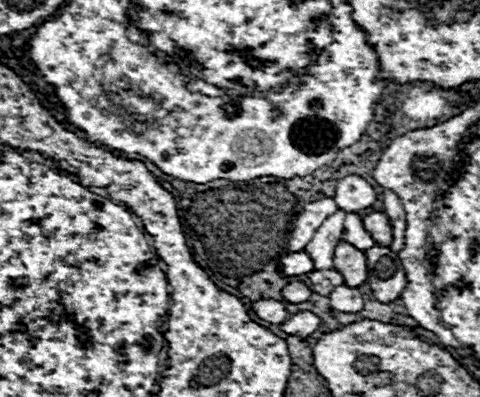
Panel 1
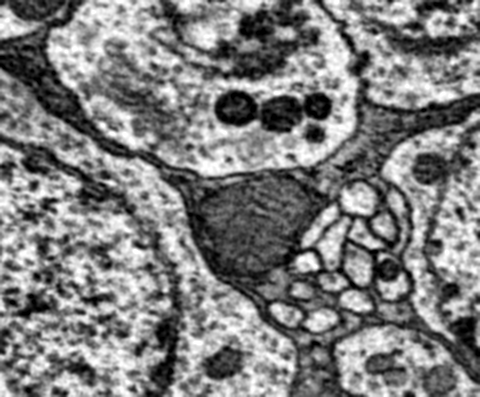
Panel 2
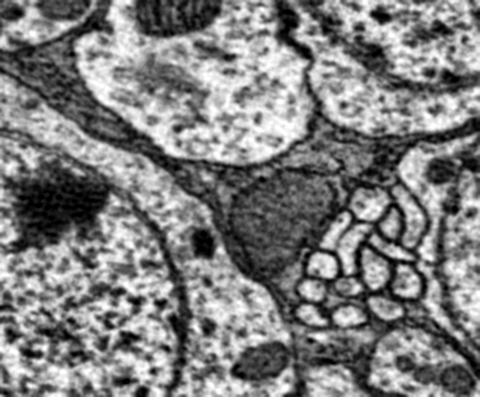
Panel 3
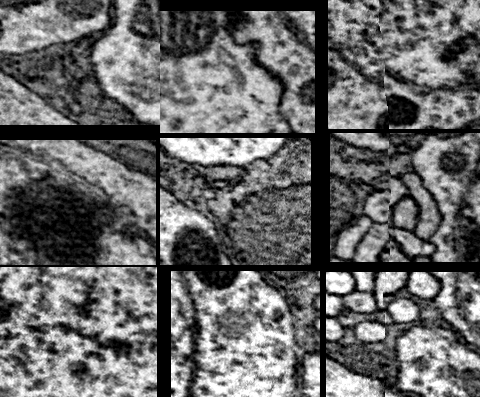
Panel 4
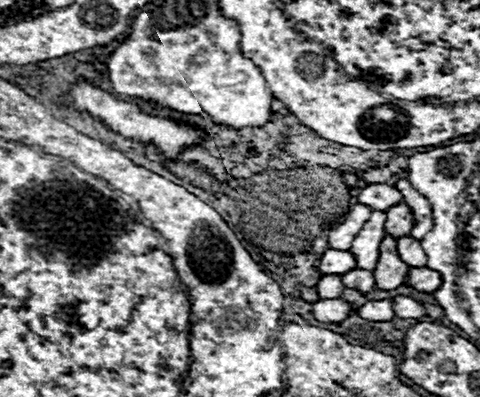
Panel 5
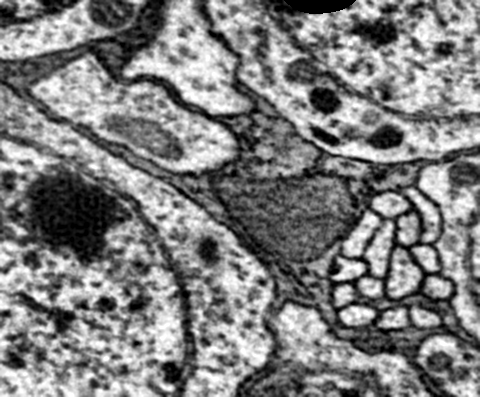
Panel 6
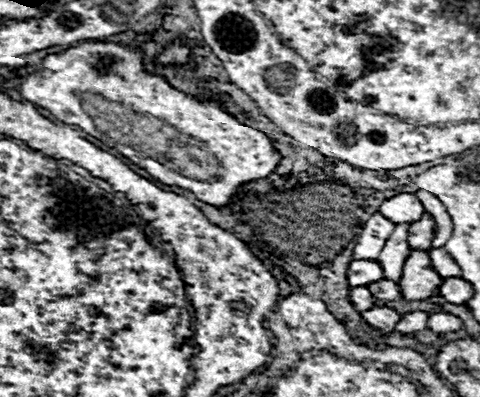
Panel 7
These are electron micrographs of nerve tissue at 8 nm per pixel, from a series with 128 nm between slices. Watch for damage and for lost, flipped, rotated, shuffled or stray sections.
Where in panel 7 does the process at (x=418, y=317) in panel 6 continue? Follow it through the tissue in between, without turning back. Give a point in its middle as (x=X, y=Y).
(x=439, y=323)

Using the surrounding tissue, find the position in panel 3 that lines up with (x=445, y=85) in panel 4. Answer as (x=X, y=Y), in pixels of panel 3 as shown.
(x=437, y=96)

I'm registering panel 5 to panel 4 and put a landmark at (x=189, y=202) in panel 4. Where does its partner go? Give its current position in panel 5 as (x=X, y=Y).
(x=201, y=197)

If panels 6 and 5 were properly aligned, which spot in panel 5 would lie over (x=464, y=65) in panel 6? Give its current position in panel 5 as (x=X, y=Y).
(x=461, y=58)

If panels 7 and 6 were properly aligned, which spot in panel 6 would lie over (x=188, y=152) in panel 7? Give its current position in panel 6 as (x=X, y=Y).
(x=181, y=150)

